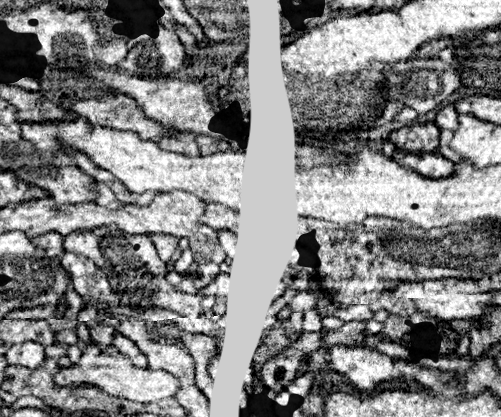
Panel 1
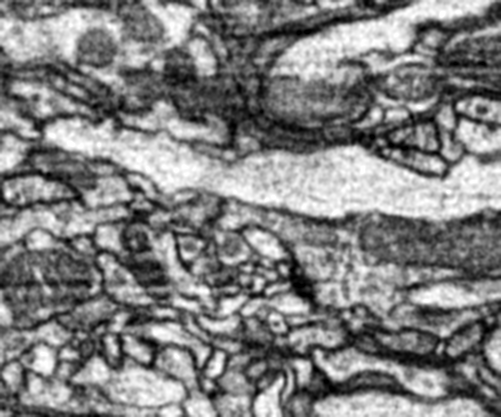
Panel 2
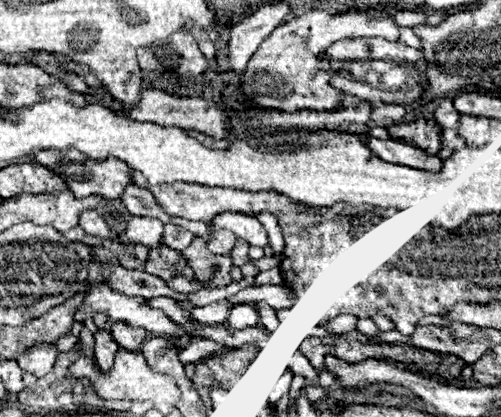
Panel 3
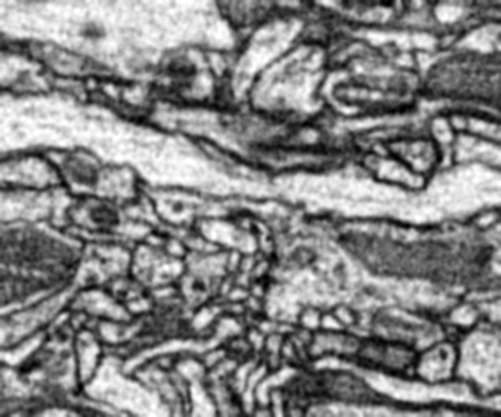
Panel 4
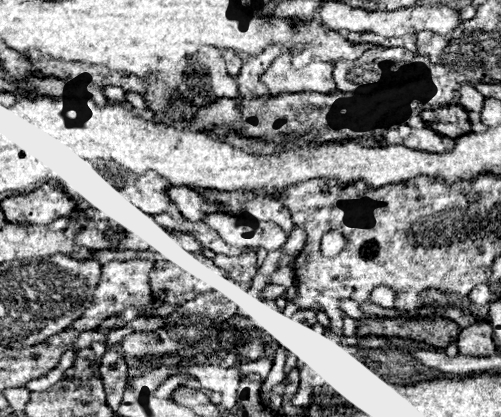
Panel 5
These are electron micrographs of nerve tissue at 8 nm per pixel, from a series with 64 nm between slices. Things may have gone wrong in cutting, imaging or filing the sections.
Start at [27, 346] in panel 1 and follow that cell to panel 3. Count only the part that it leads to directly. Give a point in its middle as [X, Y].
[39, 362]

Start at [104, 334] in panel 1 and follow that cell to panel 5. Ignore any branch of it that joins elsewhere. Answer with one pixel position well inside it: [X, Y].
[115, 370]

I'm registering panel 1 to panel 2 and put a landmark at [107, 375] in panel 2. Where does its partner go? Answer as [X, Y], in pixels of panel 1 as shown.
[99, 373]

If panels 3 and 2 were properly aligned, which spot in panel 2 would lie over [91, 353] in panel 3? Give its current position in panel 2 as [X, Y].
[101, 362]

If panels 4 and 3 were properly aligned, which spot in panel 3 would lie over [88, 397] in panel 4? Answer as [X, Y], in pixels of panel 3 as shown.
[111, 399]

